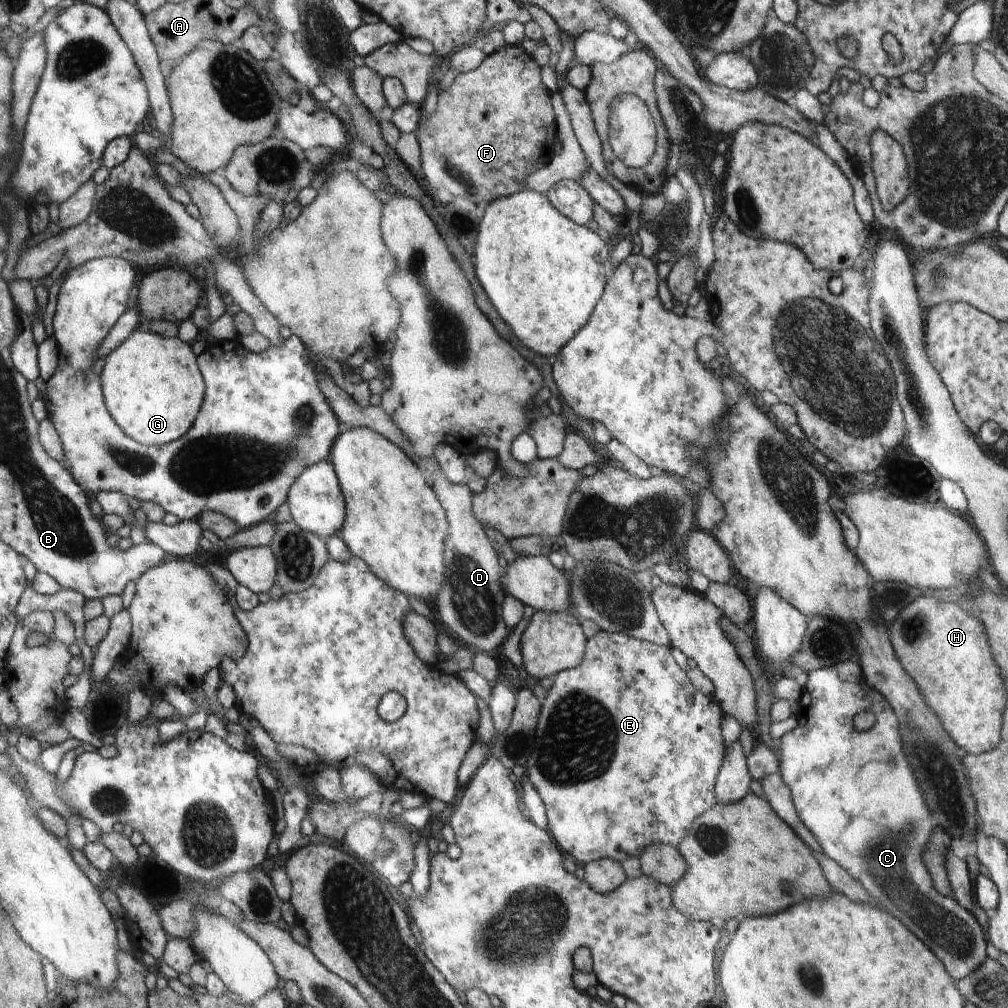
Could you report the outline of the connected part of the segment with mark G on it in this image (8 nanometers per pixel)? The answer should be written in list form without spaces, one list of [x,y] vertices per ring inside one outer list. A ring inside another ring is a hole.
[[[136,329],[106,356],[99,377],[112,418],[133,439],[148,446],[168,445],[186,434],[204,402],[196,356],[180,337],[164,338]]]

